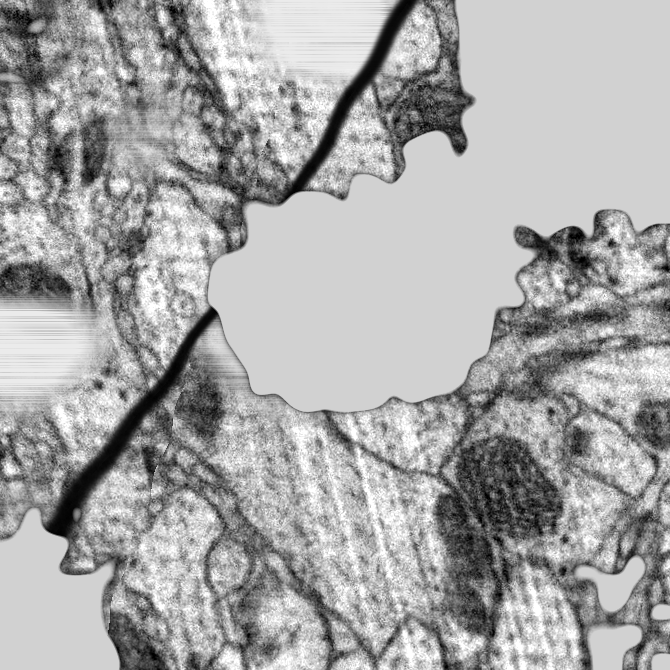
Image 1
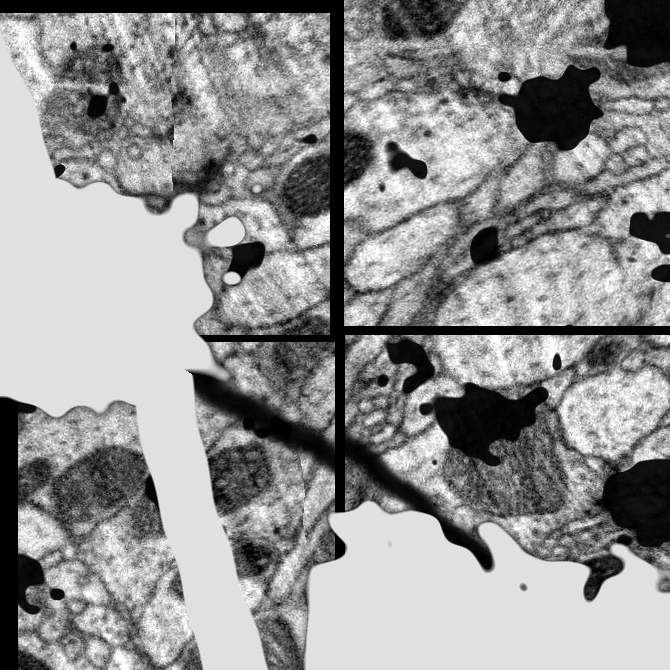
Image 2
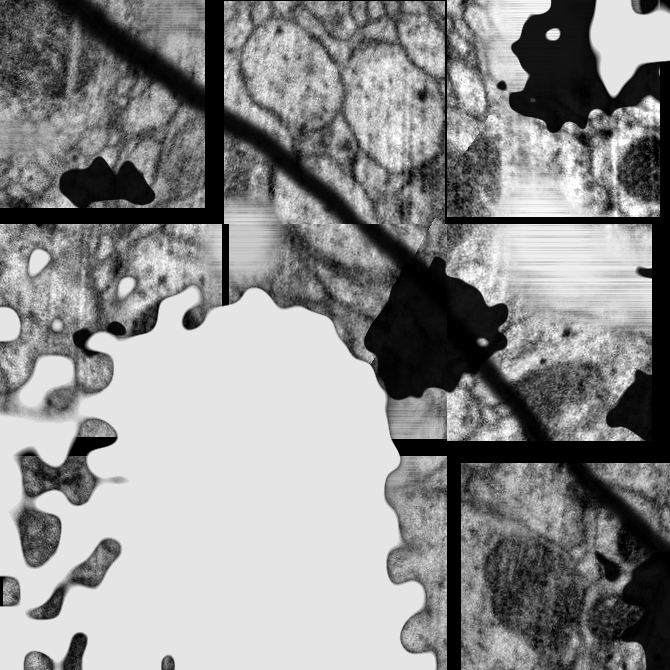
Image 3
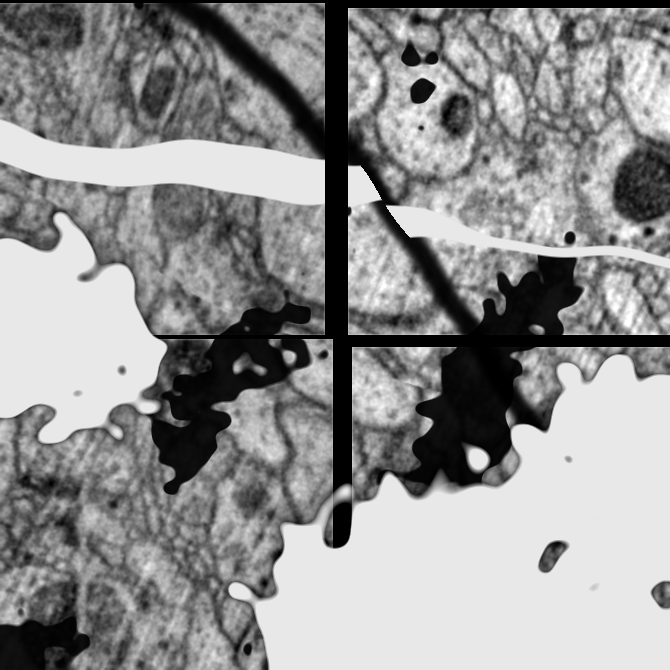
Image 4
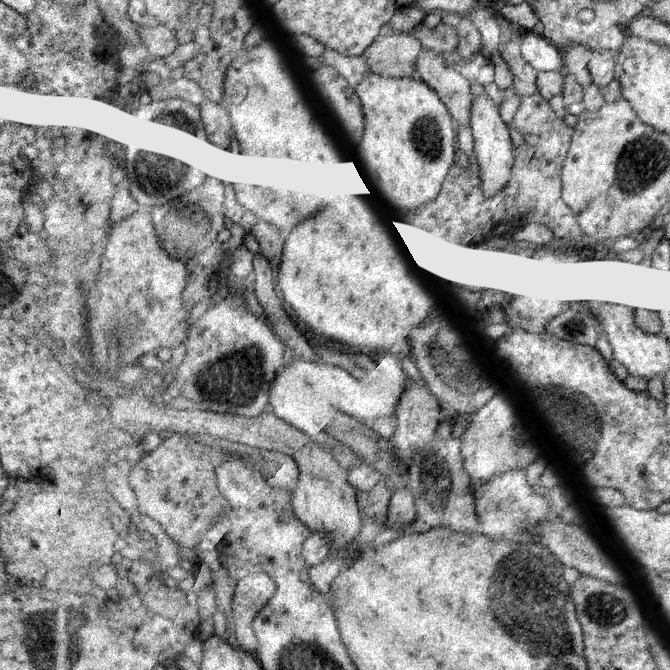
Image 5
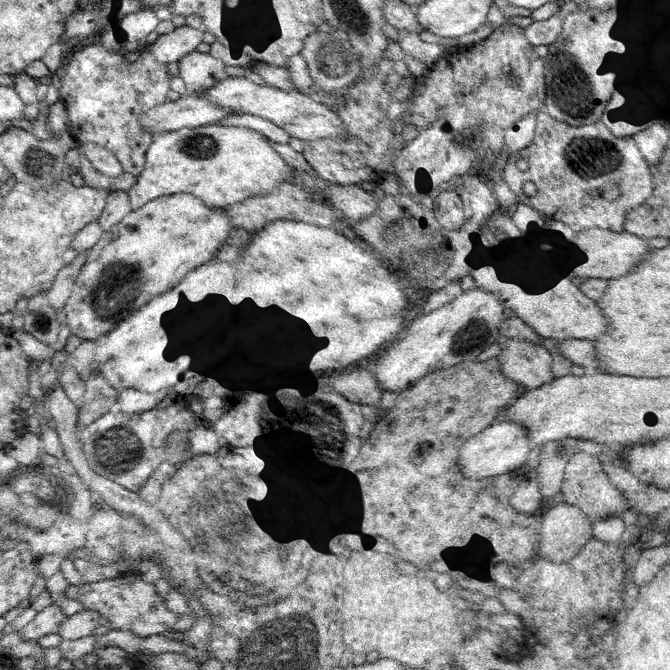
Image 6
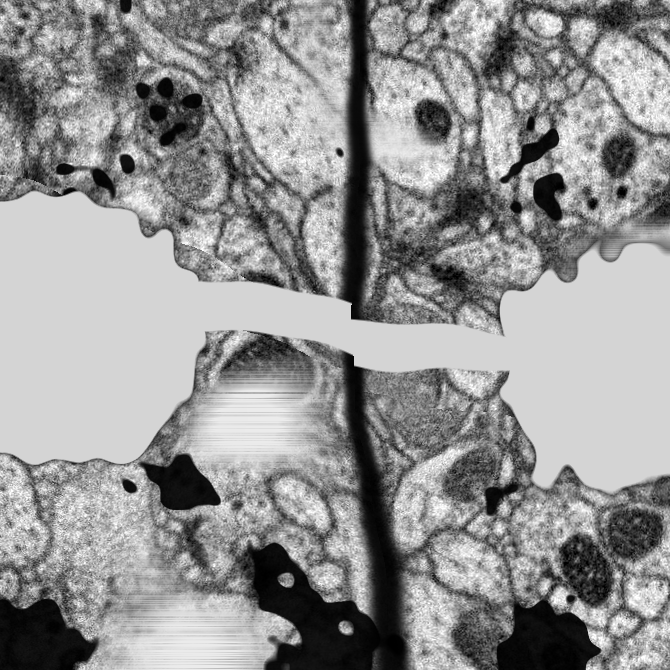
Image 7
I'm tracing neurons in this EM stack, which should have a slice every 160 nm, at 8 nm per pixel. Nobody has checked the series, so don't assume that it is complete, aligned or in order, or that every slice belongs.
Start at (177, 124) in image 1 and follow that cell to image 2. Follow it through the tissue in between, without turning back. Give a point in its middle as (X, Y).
(580, 158)

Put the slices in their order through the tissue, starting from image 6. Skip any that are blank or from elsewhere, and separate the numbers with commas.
6, 7, 5, 4, 3, 2, 1

